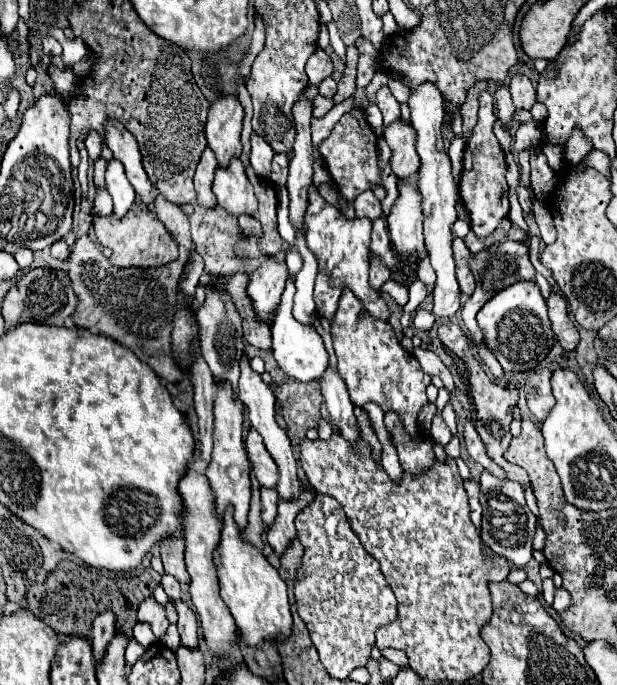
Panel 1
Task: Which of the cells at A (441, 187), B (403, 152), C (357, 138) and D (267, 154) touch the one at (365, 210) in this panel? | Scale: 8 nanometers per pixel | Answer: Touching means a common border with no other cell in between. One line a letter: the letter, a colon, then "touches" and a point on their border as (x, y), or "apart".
A: apart
B: apart
C: touches (358, 194)
D: apart

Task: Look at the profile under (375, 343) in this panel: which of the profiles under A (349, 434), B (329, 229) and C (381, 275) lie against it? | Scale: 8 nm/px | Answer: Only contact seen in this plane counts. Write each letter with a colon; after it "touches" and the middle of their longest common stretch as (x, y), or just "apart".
A: touches (346, 387)
B: touches (360, 301)
C: apart

